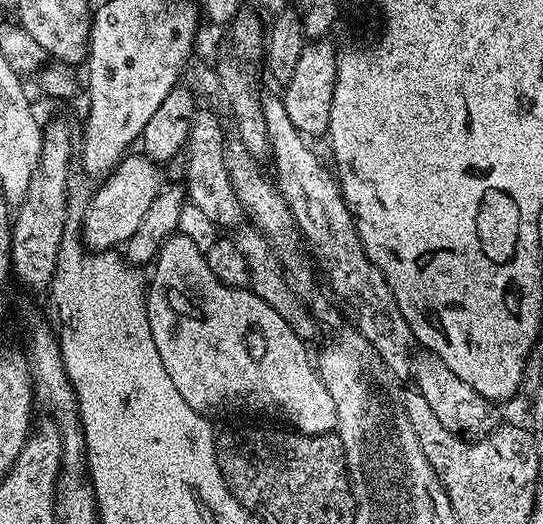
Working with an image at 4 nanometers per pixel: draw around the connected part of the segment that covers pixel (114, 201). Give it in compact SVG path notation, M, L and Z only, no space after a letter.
M142 152L129 153L99 184L84 218L84 226L80 229L83 245L91 251L109 251L125 245L142 222L143 215L150 210L164 182L158 170L159 165Z

